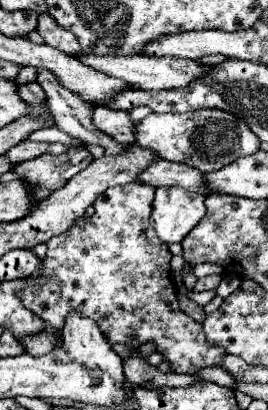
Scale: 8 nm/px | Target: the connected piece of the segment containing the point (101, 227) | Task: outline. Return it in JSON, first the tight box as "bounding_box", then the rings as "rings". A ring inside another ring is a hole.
{"bounding_box":[18,182,226,374],"rings":[[[130,182],[124,186],[112,186],[104,194],[100,194],[98,200],[94,202],[96,214],[92,218],[82,216],[80,220],[76,220],[76,224],[72,224],[72,228],[68,228],[68,232],[46,242],[48,254],[44,260],[44,268],[36,272],[34,278],[30,278],[36,280],[36,284],[20,292],[22,304],[28,310],[32,310],[38,318],[42,318],[46,324],[44,332],[24,336],[18,340],[24,346],[26,354],[44,356],[52,352],[58,342],[56,332],[64,328],[66,316],[72,310],[76,310],[82,316],[92,318],[96,324],[100,324],[100,330],[104,330],[104,336],[110,344],[128,344],[132,338],[136,338],[138,344],[152,342],[156,346],[156,352],[160,352],[162,358],[170,362],[170,368],[178,374],[196,374],[202,368],[222,364],[226,356],[224,348],[206,340],[202,324],[192,320],[188,314],[184,314],[178,308],[176,284],[170,270],[172,254],[168,246],[158,240],[154,228],[150,226],[152,200],[154,200],[154,188],[150,184]],[[38,278],[50,278],[50,280],[40,284]]]}

